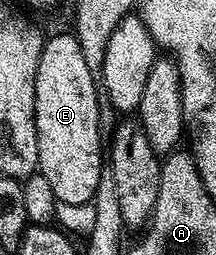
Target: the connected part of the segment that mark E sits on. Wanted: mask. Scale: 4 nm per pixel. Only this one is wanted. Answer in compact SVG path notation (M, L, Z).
M74 33L46 39L37 64L35 81L35 127L39 168L53 188L57 202L85 204L92 201L97 184L105 177L105 148L101 146L99 103L101 90L96 75L89 72L81 44Z

